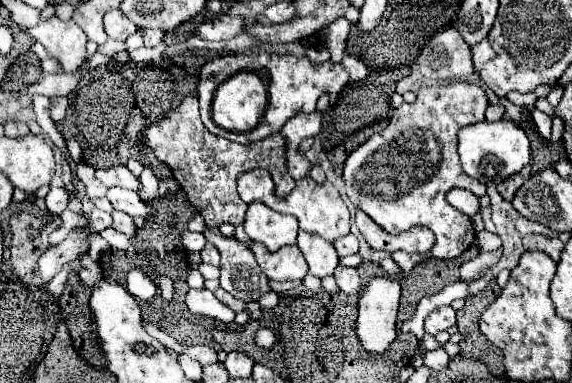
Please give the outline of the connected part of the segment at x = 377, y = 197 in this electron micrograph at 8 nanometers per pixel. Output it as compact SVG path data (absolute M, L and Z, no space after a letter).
M457 82L451 86L435 86L435 88L421 88L417 92L417 100L413 104L401 104L391 112L389 126L381 132L371 136L365 144L361 144L357 150L353 150L345 162L343 170L343 180L347 188L349 200L363 210L369 218L375 220L383 230L389 234L401 234L405 230L411 230L415 226L425 226L435 234L435 246L427 254L407 254L407 252L393 252L391 258L397 262L401 268L401 274L407 276L411 270L419 264L425 262L427 258L457 258L461 256L475 240L475 230L471 224L471 218L457 208L449 206L445 200L447 190L451 188L465 188L473 192L475 196L485 194L485 184L475 182L475 178L463 174L463 168L459 166L459 154L457 154L457 132L463 126L475 124L485 120L485 110L487 110L487 94L481 86L473 82Z

